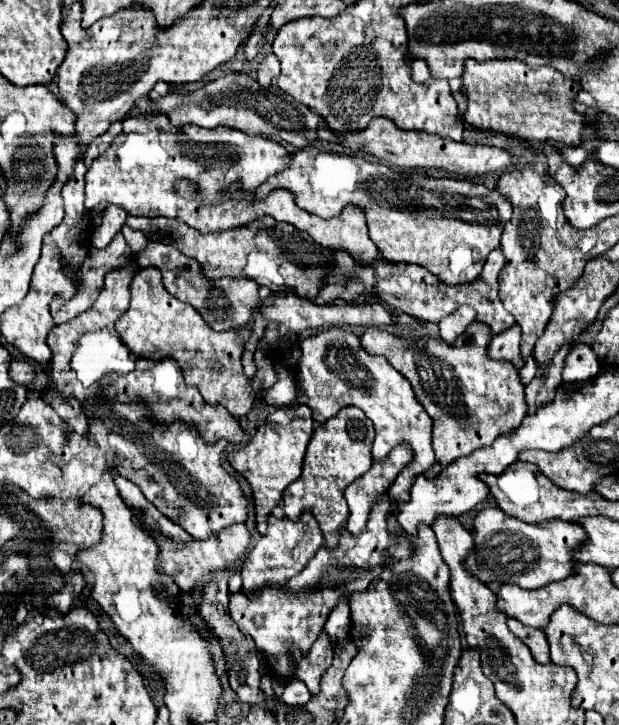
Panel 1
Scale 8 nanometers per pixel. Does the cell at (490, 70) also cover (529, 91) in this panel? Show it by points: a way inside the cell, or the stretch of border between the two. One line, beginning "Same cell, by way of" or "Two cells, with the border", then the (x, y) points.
Same cell, by way of (511, 83)

